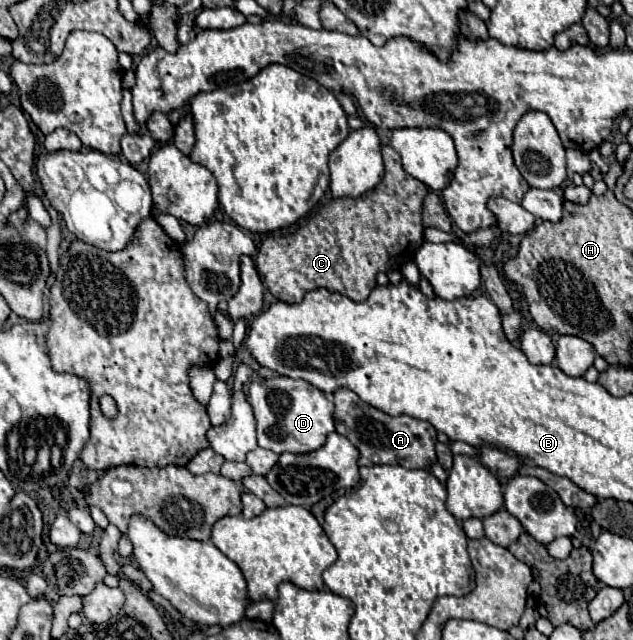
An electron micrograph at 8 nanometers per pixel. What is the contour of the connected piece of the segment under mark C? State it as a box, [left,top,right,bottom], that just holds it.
[256,146,428,304]

